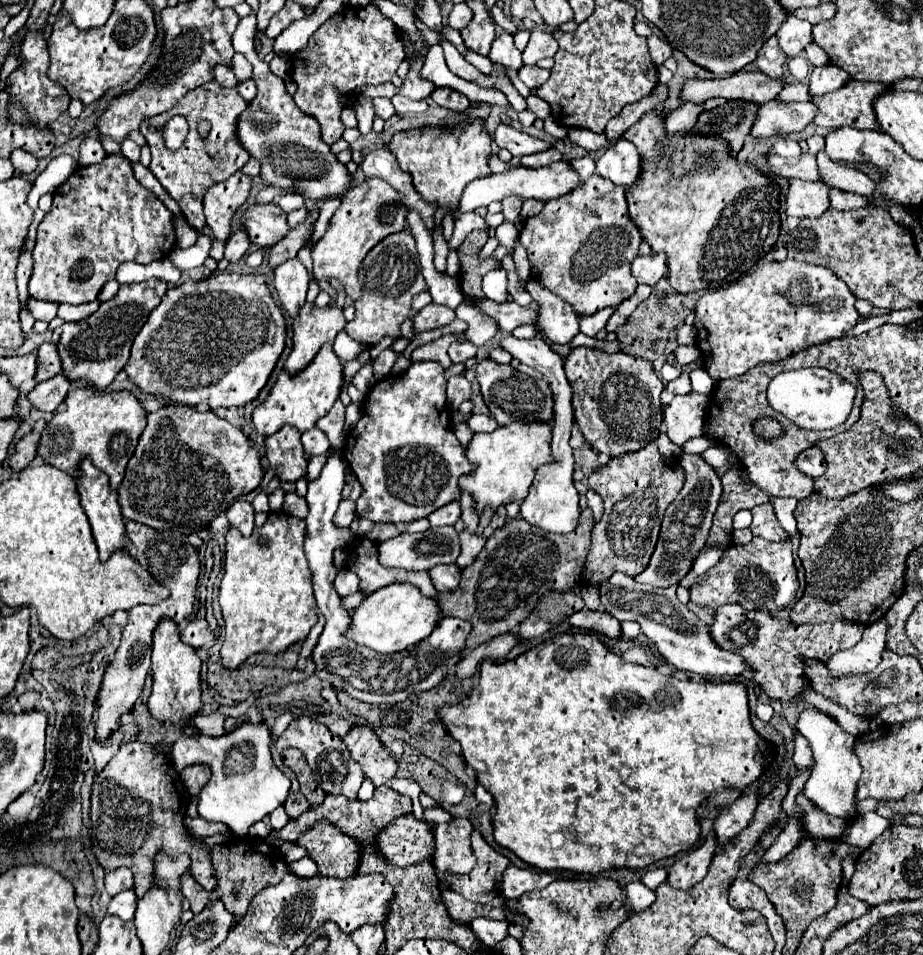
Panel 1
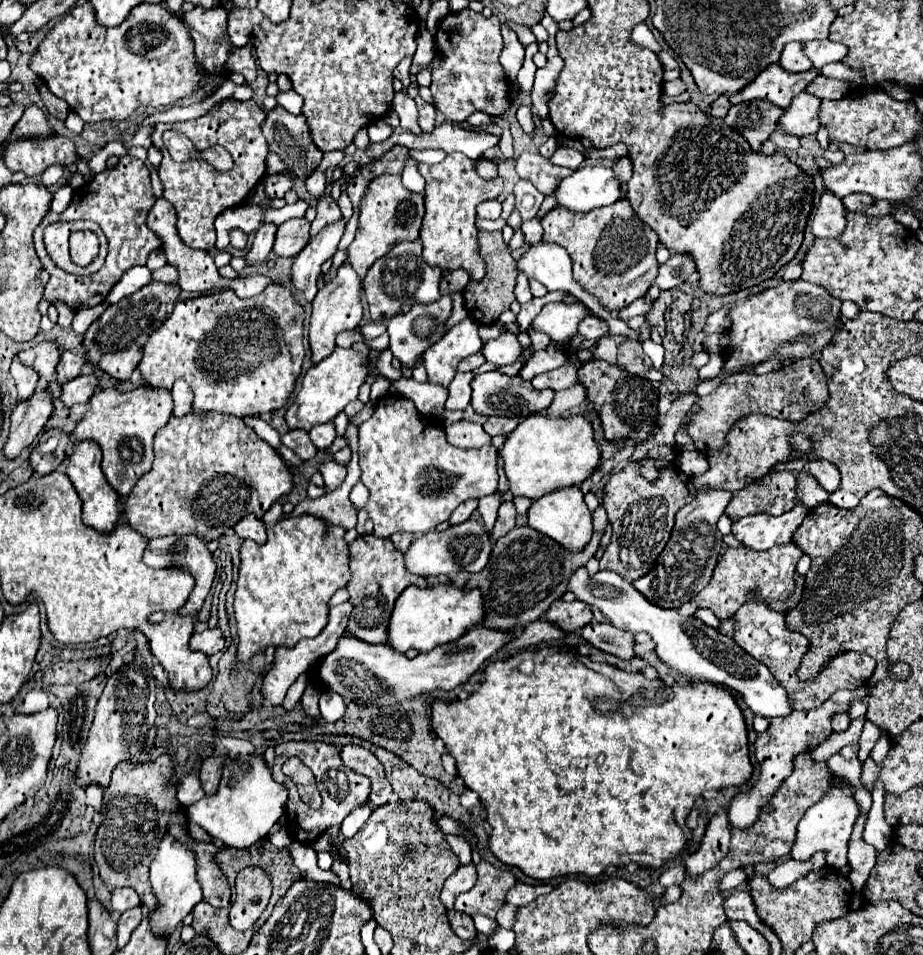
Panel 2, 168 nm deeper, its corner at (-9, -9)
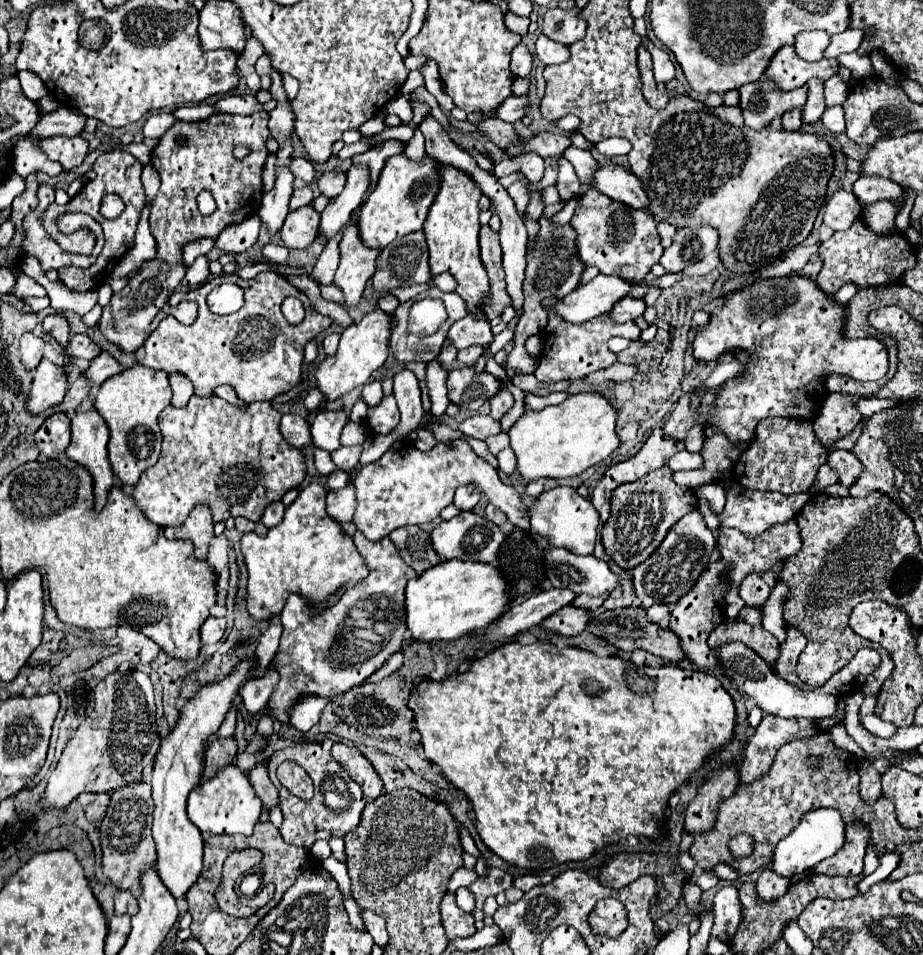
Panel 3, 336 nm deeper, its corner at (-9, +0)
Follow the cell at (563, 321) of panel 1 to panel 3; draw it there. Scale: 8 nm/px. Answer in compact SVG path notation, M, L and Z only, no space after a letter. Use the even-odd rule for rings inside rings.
M626 296L624 300L618 300L612 308L612 318L616 322L628 322L628 320L636 320L638 316L642 316L646 310L646 304L642 298L632 298Z

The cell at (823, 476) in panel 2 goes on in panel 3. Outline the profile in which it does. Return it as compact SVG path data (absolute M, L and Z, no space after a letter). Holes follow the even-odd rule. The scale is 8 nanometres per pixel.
M834 450L834 452L828 456L828 464L838 472L840 484L844 484L844 486L848 486L848 488L860 478L862 464L856 460L856 456L854 456L852 452Z

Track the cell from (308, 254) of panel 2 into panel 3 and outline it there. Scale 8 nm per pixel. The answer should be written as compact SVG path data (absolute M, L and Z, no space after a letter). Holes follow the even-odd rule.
M352 164L348 168L348 182L344 190L328 202L324 212L320 214L320 232L326 238L336 236L346 222L350 220L350 214L362 206L364 196L368 192L368 170L360 164Z

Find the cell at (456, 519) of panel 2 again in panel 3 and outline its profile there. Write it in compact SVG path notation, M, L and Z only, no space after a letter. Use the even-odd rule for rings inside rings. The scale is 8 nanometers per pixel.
M466 484L456 488L456 496L454 496L454 506L458 506L460 510L472 510L480 500L480 492L474 484Z

